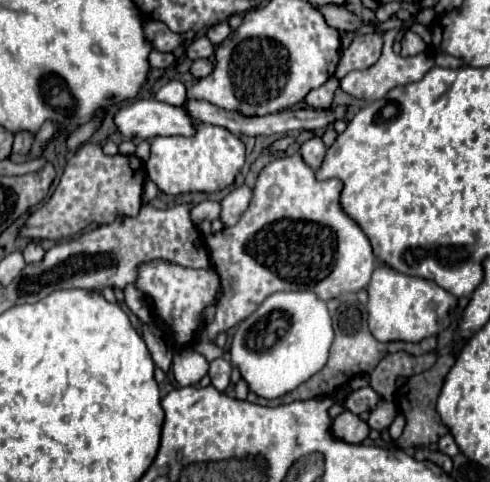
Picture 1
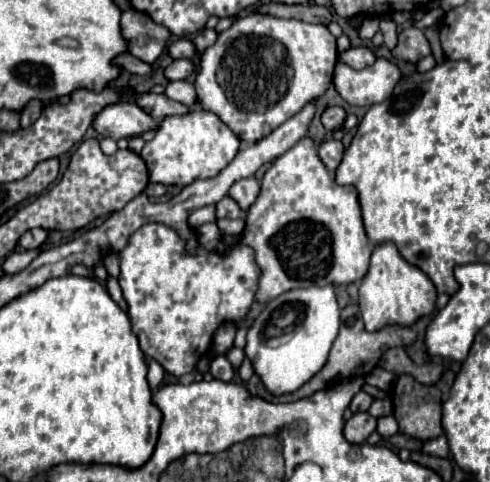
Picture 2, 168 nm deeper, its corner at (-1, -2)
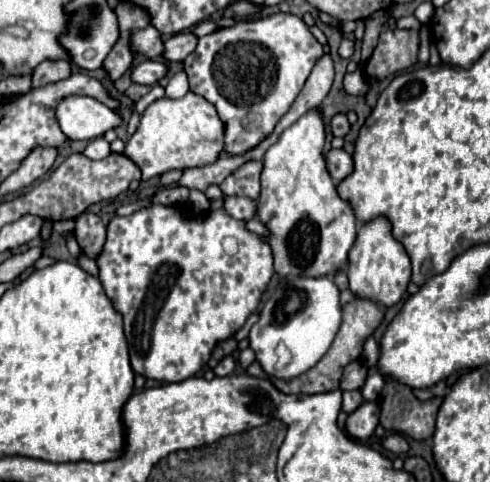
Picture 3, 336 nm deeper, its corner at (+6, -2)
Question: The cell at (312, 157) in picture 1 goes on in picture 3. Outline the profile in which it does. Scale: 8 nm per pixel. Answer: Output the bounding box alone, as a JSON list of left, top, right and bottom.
[327,150,353,184]

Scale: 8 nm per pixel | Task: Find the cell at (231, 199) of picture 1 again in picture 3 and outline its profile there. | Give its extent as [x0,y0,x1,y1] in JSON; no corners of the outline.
[221,160,263,198]

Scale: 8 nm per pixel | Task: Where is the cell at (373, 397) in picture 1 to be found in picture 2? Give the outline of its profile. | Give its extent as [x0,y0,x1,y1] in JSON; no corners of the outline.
[350,390,372,412]

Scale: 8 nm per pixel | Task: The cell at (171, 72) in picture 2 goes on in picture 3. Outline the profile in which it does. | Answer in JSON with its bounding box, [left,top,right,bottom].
[131,60,167,86]

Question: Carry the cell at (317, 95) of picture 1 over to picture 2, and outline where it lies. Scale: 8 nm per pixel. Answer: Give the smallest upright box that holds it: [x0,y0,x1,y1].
[322,106,346,130]

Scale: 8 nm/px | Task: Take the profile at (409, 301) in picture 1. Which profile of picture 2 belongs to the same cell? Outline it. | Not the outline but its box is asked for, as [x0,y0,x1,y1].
[360,244,436,332]

